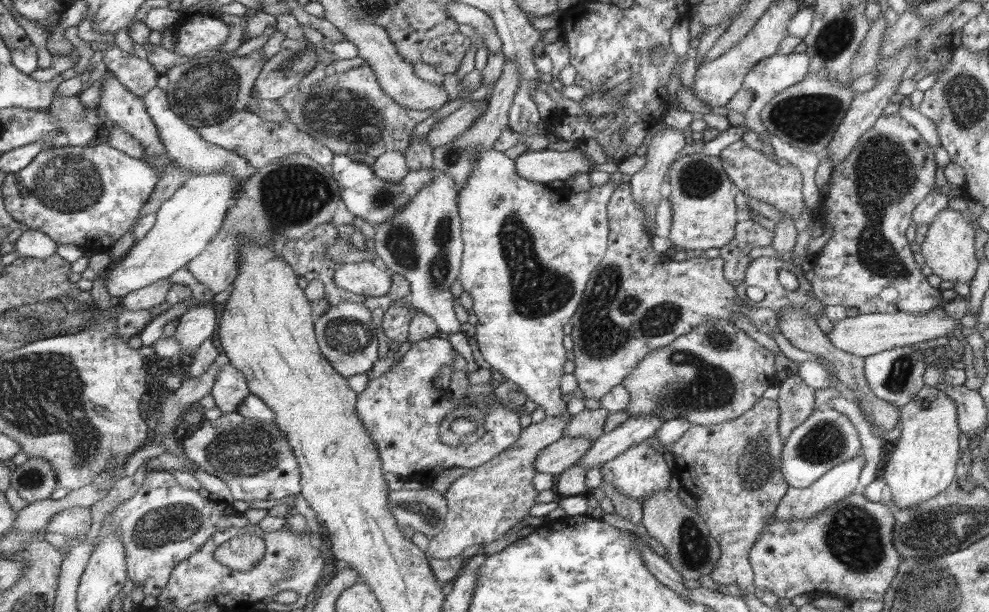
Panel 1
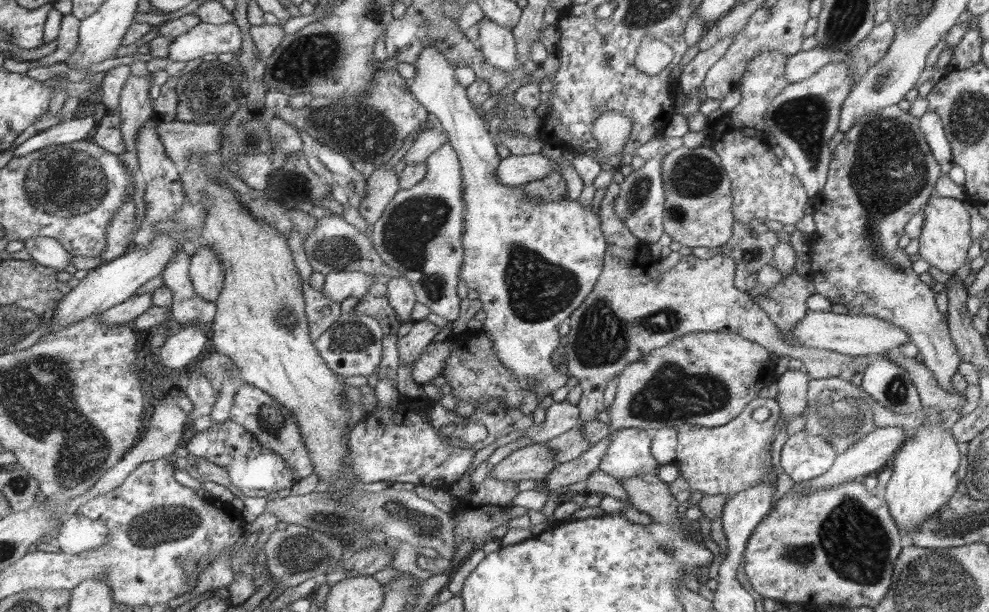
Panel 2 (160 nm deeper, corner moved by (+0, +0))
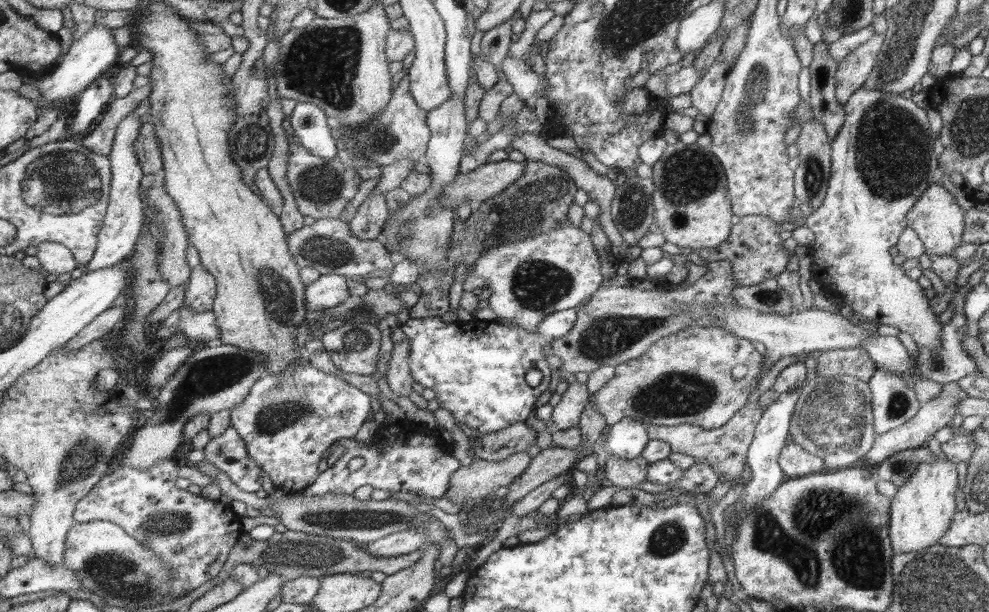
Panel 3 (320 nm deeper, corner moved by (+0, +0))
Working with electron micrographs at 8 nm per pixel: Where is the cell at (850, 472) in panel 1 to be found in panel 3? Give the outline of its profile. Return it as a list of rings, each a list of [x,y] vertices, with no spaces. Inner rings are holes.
[[[955,381],[944,385],[942,394],[938,397],[934,397],[930,402],[922,404],[919,411],[908,422],[905,422],[898,428],[884,432],[882,435],[876,435],[872,449],[860,459],[861,462],[858,465],[875,469],[878,463],[886,460],[888,456],[892,456],[892,454],[896,452],[927,446],[928,440],[934,438],[937,430],[944,428],[944,426],[948,426],[948,424],[952,424],[954,416],[959,413],[958,405],[966,396],[966,392],[959,387],[958,382]]]

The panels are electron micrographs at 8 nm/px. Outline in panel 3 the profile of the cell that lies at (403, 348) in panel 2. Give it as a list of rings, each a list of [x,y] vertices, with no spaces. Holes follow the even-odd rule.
[[[408,338],[394,344],[388,366],[388,387],[398,396],[412,393],[414,380],[410,375],[410,341]]]

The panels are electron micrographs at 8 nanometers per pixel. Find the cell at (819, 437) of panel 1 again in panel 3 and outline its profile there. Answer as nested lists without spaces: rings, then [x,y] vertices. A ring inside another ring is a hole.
[[[795,443],[782,448],[779,465],[787,478],[805,477],[828,470],[819,456],[804,451],[804,448]]]

